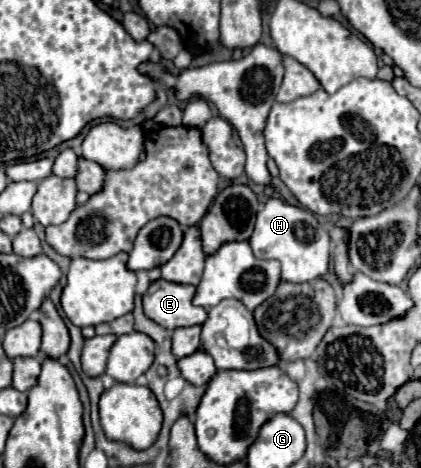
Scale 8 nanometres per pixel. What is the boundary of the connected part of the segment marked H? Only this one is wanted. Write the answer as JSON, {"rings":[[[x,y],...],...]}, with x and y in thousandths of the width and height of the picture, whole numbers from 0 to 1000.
{"rings":[[[637,425],[622,451],[608,459],[608,485],[589,511],[599,541],[613,553],[660,553],[670,566],[670,600],[722,605],[765,592],[779,579],[784,553],[784,502],[751,472],[746,455],[698,442],[670,425]]]}

